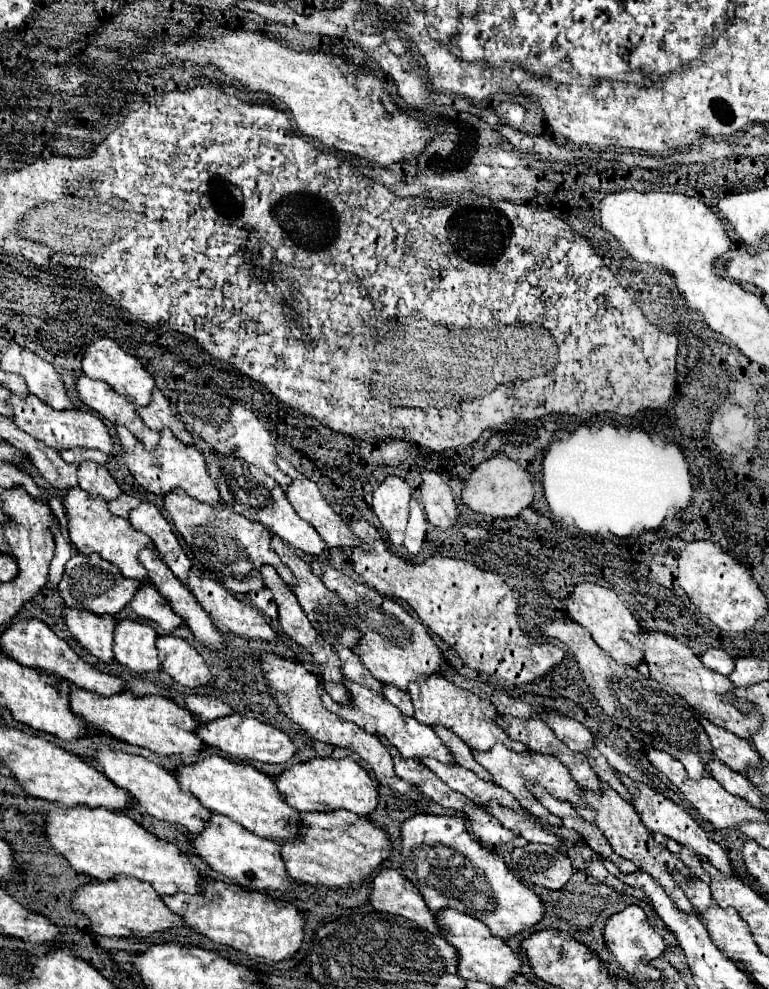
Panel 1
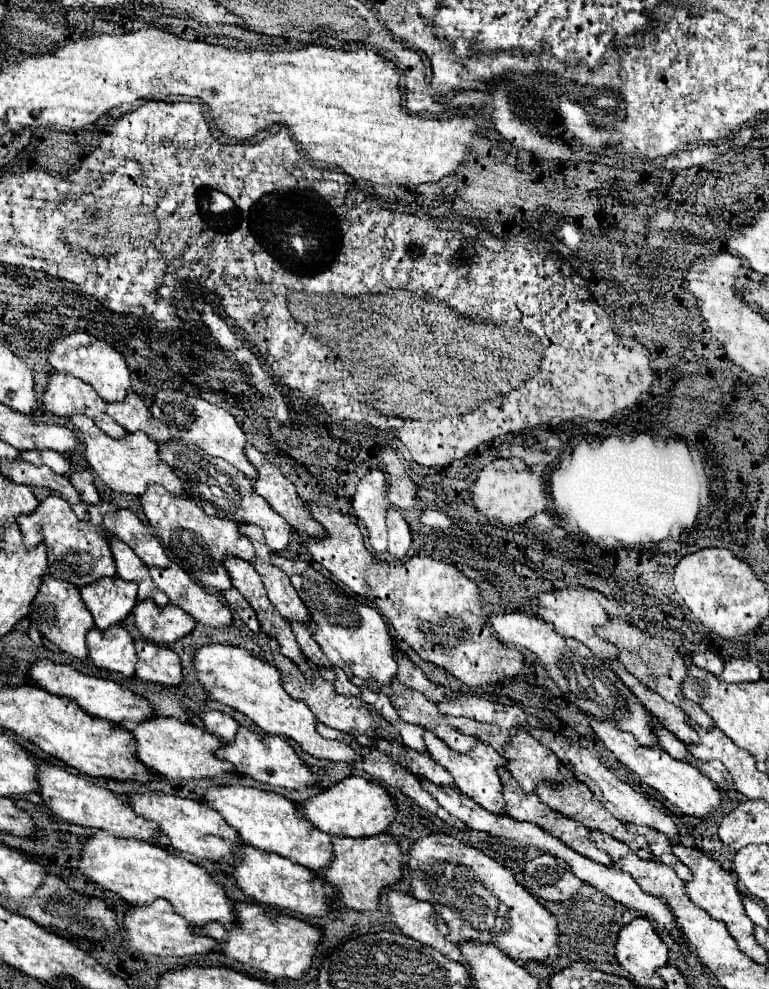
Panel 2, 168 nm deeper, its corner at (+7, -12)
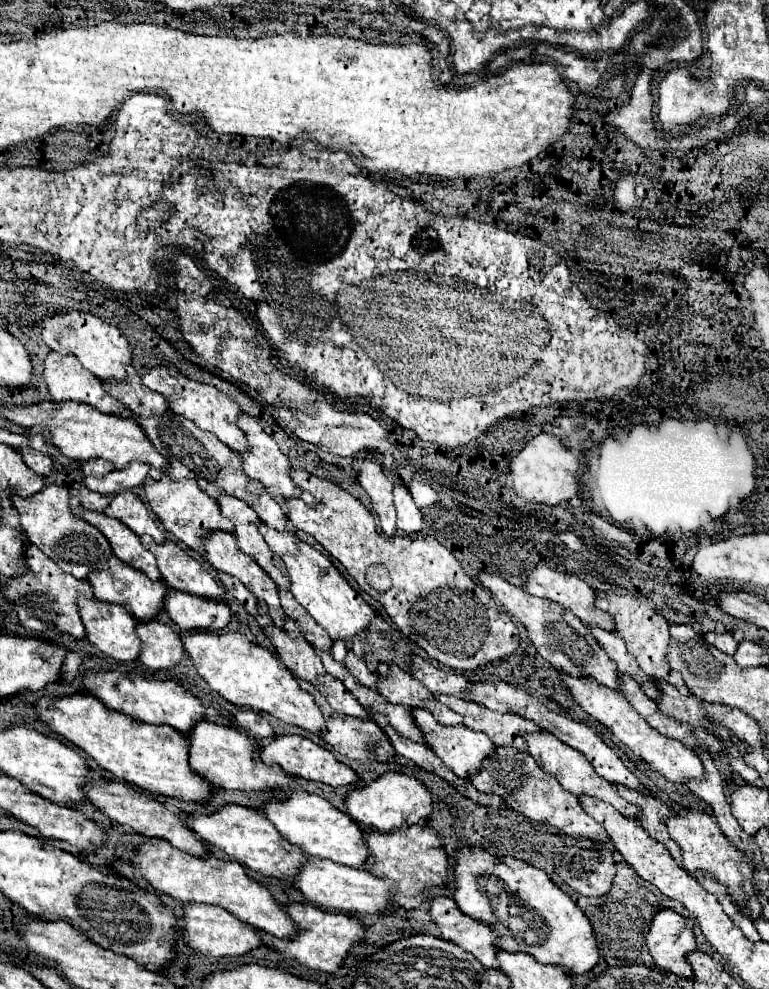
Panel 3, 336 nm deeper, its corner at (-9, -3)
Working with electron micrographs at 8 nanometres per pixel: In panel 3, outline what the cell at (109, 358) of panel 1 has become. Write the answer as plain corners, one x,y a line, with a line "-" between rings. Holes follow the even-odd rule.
60,311
60,315
52,315
48,323
44,323
44,333
42,333
44,343
62,355
74,353
76,357
82,359
82,367
88,369
90,373
102,377
102,379
116,379
124,381
126,379
126,367
132,365
134,351
128,343
128,339
122,335
122,331
102,319
96,319
96,315
88,311

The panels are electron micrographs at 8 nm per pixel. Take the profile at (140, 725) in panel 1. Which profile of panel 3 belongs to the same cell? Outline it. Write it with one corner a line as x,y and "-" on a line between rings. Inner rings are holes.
200,721
186,733
190,741
190,767
208,779
216,787
226,789
244,789
244,791
258,791
258,789
288,789
292,777
288,777
280,767
262,763
258,755
258,741
248,737
244,731
236,731
234,727
216,725
212,721

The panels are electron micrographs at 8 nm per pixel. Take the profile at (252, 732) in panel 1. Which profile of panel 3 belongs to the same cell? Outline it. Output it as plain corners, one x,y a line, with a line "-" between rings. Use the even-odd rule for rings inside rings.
278,735
272,737
270,743
260,747
260,757
266,765
280,765
288,775
292,777
302,777
308,781
318,781
318,783
326,783
332,787
340,787
340,785
350,785
356,781
356,773
344,765
342,761
338,761
338,757
334,757
332,751
318,747
314,741
300,737
300,735

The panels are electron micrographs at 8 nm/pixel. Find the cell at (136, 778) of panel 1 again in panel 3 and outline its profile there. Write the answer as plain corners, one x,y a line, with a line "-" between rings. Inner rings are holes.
228,803
220,807
212,815
204,813
188,813
184,817
184,823
208,845
224,851
228,857
236,859
238,863
266,875
266,877
292,877
292,871
304,863
304,851
296,849
296,845
288,843
276,827
260,813
242,805

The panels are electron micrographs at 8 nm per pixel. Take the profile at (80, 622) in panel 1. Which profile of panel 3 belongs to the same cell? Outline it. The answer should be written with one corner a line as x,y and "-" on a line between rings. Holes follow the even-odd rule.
28,545
26,549
26,565
30,573
18,575
16,579
12,579
12,583
8,583
8,587
4,587
4,597
12,611
18,615
20,625
28,631
58,629
72,633
76,639
86,639
86,629
78,613
78,597
94,599
92,585
86,579
78,579
60,571
60,567
34,545

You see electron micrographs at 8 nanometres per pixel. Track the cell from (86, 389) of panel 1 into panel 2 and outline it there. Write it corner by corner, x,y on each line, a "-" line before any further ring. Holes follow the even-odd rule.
50,372
50,378
44,384
42,404
56,416
86,414
112,438
126,436
126,430
106,414
106,402
96,394
96,390
82,380
76,380
76,376
68,376
68,372

